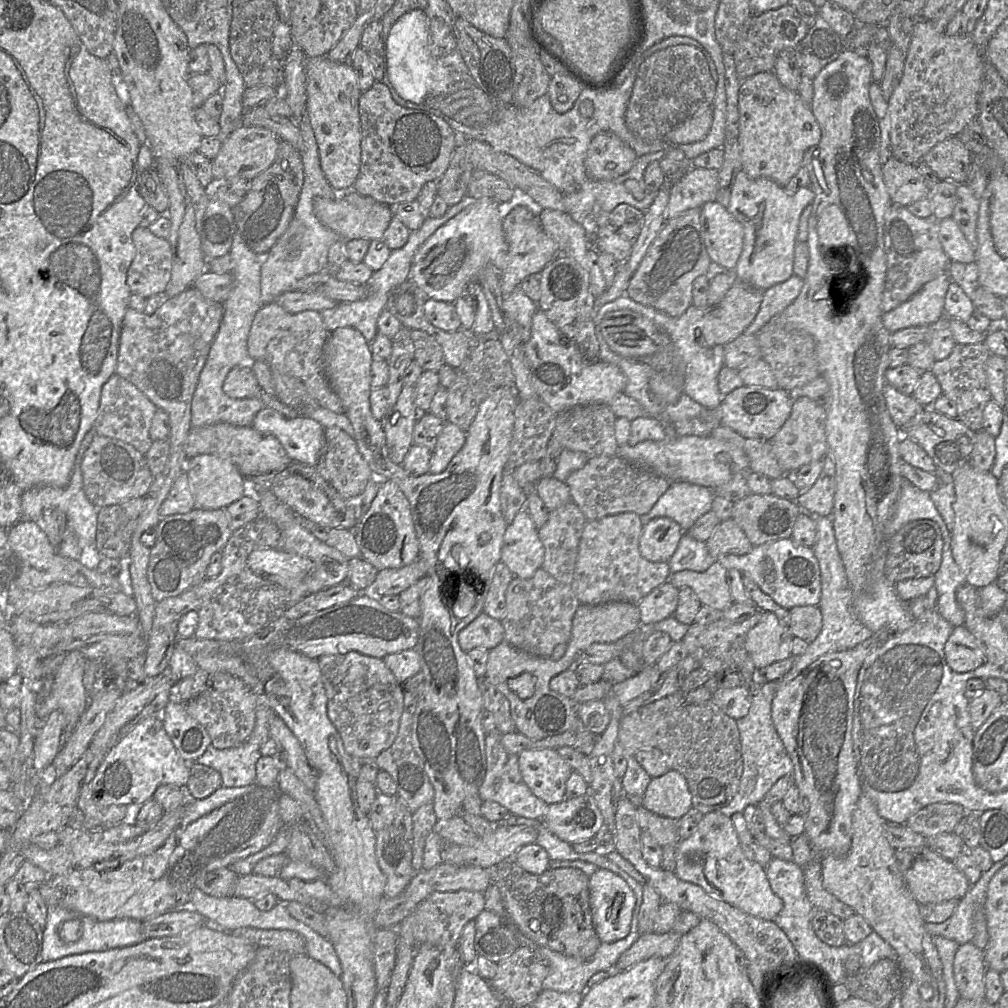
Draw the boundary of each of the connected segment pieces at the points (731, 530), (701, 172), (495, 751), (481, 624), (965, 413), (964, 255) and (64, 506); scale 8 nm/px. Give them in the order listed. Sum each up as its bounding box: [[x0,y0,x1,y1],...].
[[705,517,753,560],[665,167,719,221],[478,731,548,821],[458,612,504,653],[931,342,992,432],[938,217,976,262],[21,428,100,548]]

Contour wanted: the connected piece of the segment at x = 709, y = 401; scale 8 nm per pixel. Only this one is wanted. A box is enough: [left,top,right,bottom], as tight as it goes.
[594,295,725,411]

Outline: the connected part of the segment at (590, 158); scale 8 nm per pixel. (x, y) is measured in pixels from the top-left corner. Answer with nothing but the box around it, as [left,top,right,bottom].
[584,131,636,181]

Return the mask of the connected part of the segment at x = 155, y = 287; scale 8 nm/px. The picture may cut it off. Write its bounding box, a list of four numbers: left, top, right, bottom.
[127,226,172,299]

